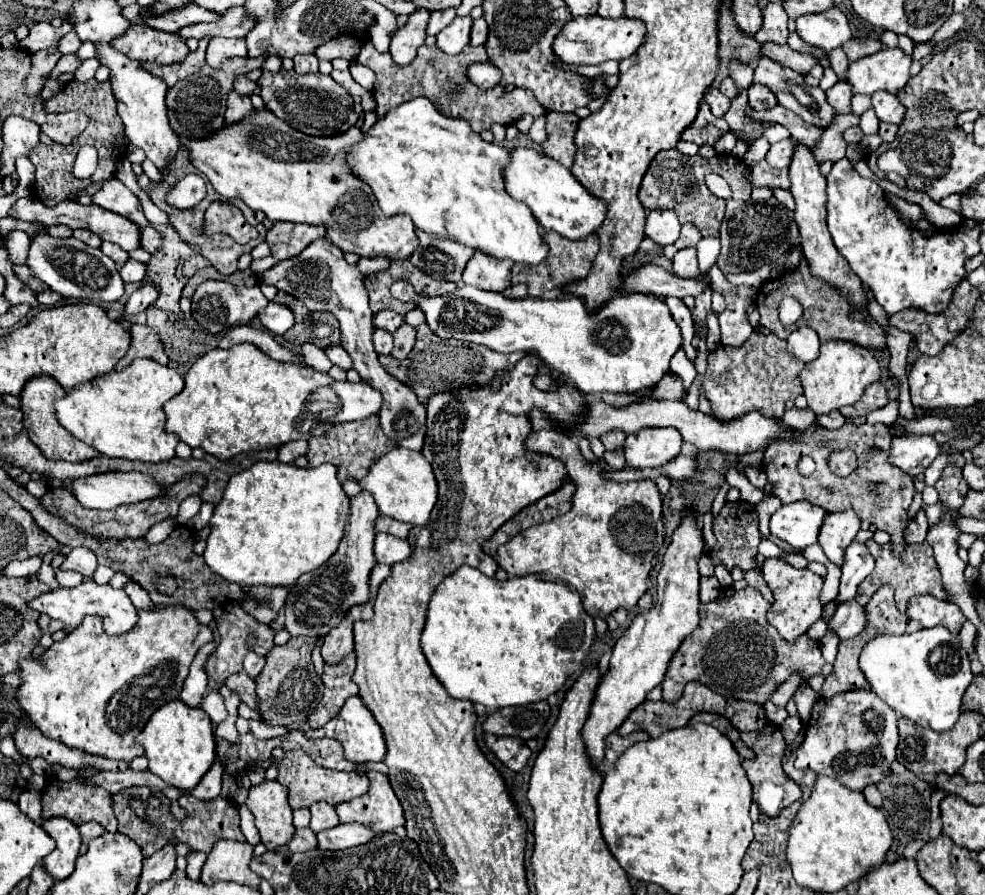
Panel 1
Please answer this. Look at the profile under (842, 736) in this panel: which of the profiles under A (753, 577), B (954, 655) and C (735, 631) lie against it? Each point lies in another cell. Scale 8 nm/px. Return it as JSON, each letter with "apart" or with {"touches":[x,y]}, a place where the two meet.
{"A":"apart","B":{"touches":[883,701]},"C":{"touches":[811,710]}}

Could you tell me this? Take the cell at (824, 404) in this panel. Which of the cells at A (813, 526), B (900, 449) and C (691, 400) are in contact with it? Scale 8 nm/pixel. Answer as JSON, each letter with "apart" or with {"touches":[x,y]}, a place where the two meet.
{"A":"apart","B":"apart","C":"apart"}

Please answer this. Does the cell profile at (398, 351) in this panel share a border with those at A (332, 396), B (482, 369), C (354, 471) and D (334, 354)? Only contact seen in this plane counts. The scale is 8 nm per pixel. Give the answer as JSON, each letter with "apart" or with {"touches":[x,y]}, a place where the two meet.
{"A":"apart","B":{"touches":[410,349]},"C":"apart","D":"apart"}

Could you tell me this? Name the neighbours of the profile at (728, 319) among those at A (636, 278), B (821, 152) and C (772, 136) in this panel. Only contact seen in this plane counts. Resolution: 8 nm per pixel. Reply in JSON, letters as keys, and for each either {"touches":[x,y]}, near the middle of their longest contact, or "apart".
{"A":{"touches":[710,281]},"B":"apart","C":"apart"}

